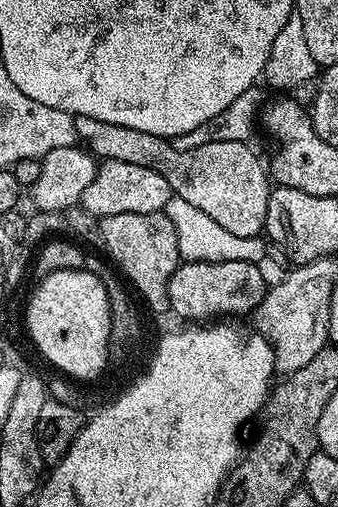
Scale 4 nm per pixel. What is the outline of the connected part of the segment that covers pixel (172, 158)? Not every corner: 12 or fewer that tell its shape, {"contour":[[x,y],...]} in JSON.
{"contour":[[76,115],[98,160],[160,173],[237,237],[263,232],[271,179],[251,145],[179,150]]}

